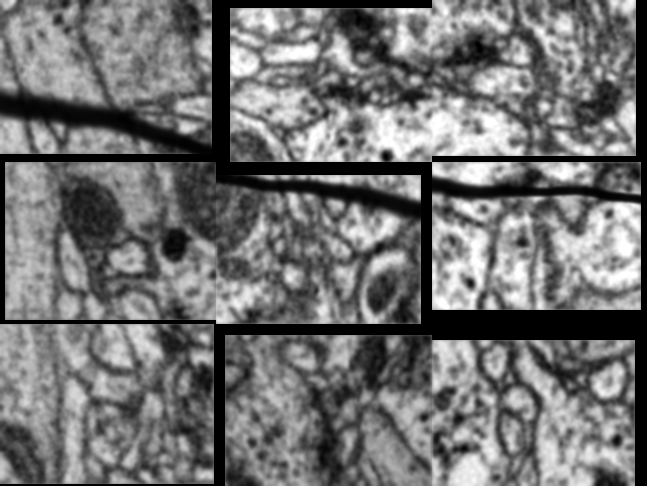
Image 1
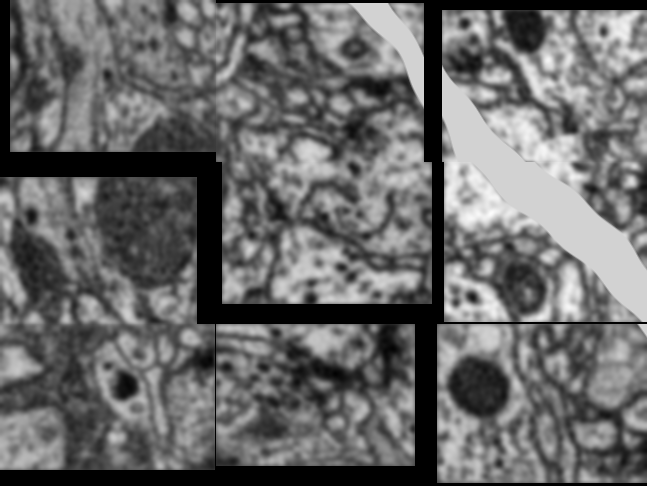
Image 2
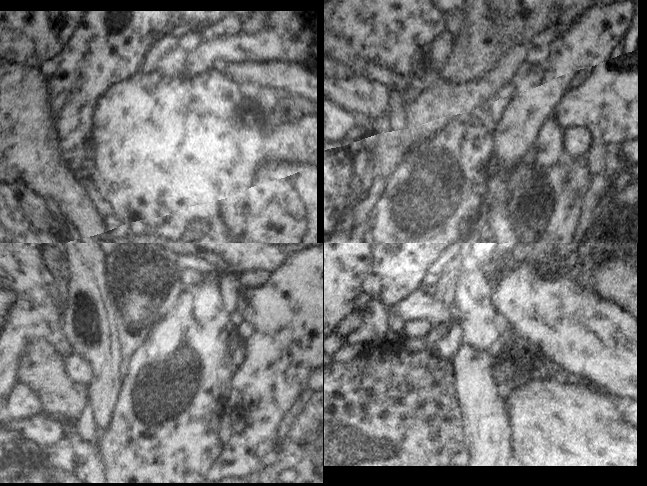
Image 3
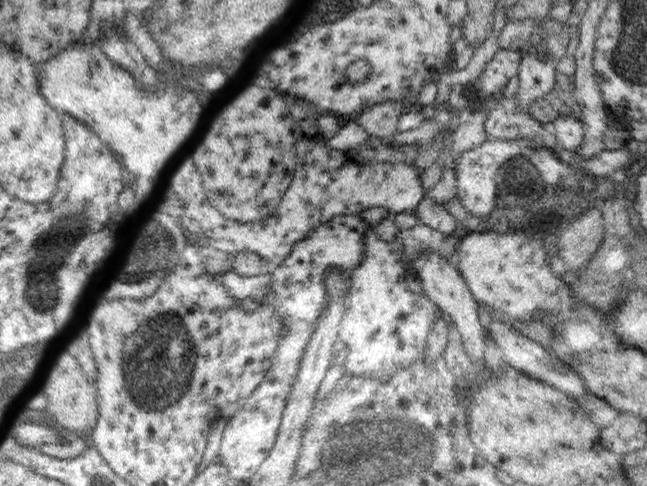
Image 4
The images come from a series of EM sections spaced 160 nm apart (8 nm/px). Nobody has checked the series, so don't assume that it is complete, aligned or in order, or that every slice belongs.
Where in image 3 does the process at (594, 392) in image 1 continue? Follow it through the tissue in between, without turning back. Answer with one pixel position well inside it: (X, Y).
(23, 402)

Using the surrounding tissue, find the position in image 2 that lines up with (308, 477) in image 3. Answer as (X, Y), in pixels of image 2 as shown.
(303, 448)

